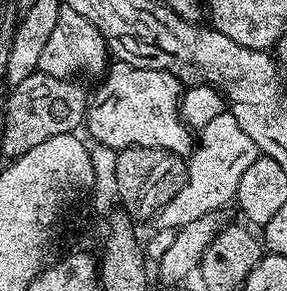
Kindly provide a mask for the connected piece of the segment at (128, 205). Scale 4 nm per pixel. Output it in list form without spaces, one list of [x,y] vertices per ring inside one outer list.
[[[127,147],[116,152],[119,206],[133,220],[155,216],[180,189],[187,177],[188,165],[181,156],[157,147]]]

